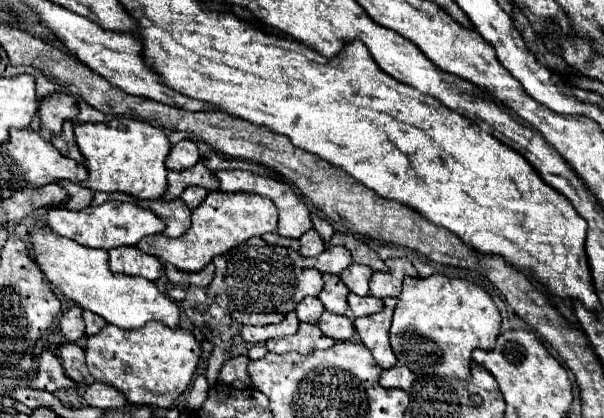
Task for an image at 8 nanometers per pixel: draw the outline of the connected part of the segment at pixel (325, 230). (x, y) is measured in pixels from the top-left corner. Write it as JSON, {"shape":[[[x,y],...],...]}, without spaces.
{"shape":[[[312,215],[312,223],[314,223],[314,229],[320,233],[320,237],[322,237],[324,241],[328,241],[328,239],[334,235],[334,227],[332,227],[326,219],[322,219],[322,217],[318,217],[318,215]]]}

